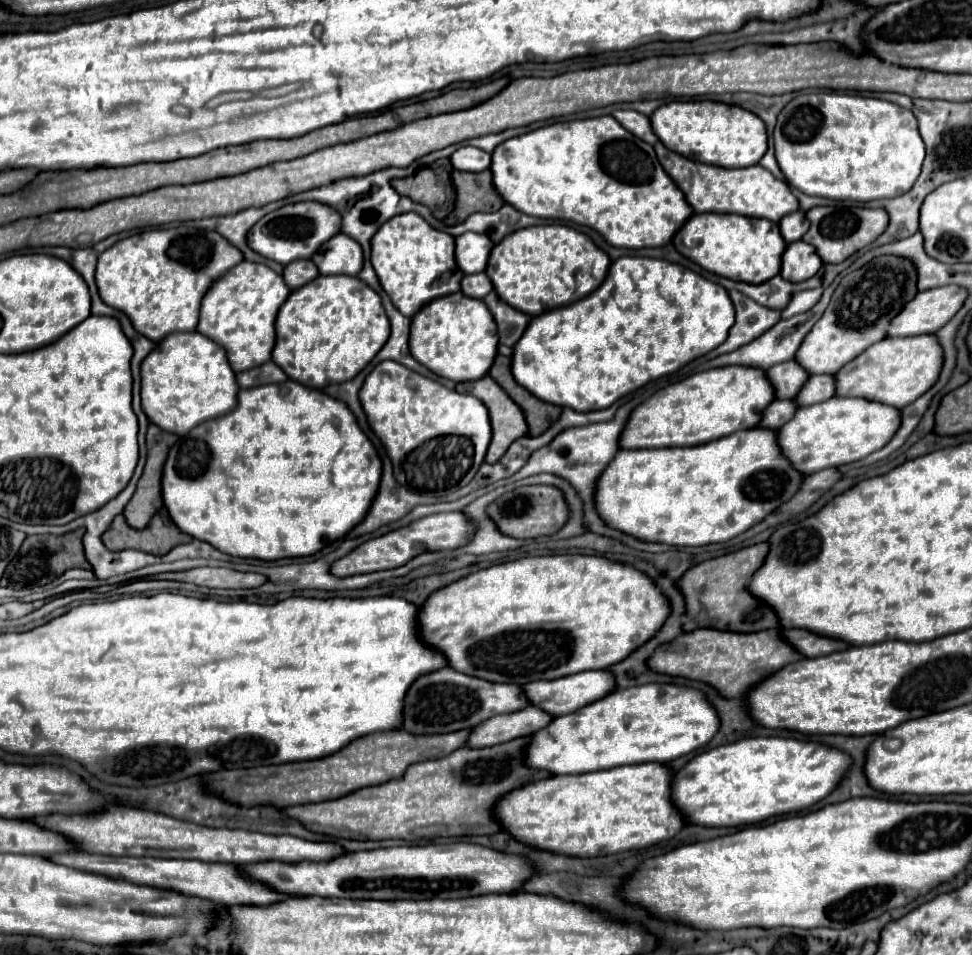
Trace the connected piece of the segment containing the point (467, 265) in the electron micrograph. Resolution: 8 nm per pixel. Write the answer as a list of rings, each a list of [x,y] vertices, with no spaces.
[[[465,232],[455,238],[455,260],[465,274],[483,272],[491,254],[493,242],[485,234]]]

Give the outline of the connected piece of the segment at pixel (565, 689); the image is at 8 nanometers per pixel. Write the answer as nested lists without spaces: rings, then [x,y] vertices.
[[[579,672],[575,676],[567,676],[563,680],[539,680],[535,684],[525,684],[521,688],[527,688],[527,696],[531,696],[531,706],[541,708],[543,712],[551,714],[551,716],[563,716],[563,714],[571,714],[579,708],[583,708],[583,704],[591,704],[603,696],[607,696],[609,692],[613,692],[615,680],[611,672]]]

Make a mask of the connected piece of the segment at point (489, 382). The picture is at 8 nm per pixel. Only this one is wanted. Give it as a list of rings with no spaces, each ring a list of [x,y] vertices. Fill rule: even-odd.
[[[483,376],[479,380],[469,382],[467,390],[475,398],[479,398],[489,410],[493,436],[485,460],[493,464],[507,452],[513,440],[527,434],[525,416],[521,408],[503,392],[503,388],[491,376]]]

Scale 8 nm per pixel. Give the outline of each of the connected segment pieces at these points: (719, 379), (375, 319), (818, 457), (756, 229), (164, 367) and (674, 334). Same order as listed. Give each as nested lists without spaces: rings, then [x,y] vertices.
[[[727,366],[693,374],[677,384],[671,384],[643,404],[639,404],[619,436],[621,450],[637,448],[671,448],[671,446],[699,446],[737,430],[755,428],[761,420],[761,410],[773,402],[775,392],[767,384],[767,376],[759,368]]]
[[[317,276],[311,284],[293,290],[281,306],[275,320],[273,360],[279,368],[283,368],[283,372],[287,372],[289,378],[301,382],[303,386],[323,388],[357,376],[373,360],[379,348],[383,348],[389,334],[389,320],[383,312],[381,298],[373,288],[353,276]]]
[[[831,398],[813,406],[799,408],[799,412],[795,412],[795,420],[791,420],[791,424],[785,424],[777,432],[783,456],[787,456],[787,460],[791,460],[795,468],[799,468],[799,472],[813,474],[823,468],[835,468],[869,456],[871,452],[883,448],[891,440],[891,434],[897,432],[897,428],[899,428],[899,410],[893,406],[869,402],[863,398]]]
[[[693,214],[673,238],[675,248],[701,268],[737,282],[761,284],[781,270],[781,256],[787,248],[779,224],[763,218],[735,214]]]
[[[199,332],[165,336],[141,362],[141,408],[149,422],[177,436],[185,436],[205,420],[231,412],[237,404],[237,392],[237,378],[225,350]]]
[[[621,256],[611,264],[607,280],[595,292],[569,306],[543,312],[529,320],[523,340],[513,346],[511,372],[517,384],[539,400],[569,406],[577,412],[603,410],[621,396],[651,380],[677,372],[685,364],[723,344],[733,320],[733,304],[723,286],[667,260]]]

